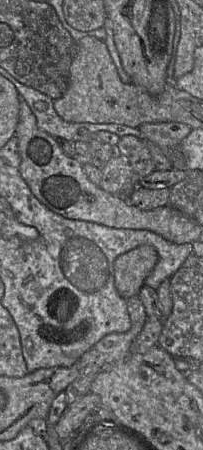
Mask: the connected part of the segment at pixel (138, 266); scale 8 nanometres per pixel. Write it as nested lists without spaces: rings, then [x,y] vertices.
[[[142,245],[119,255],[114,262],[114,284],[125,299],[138,295],[158,261],[154,247]]]

